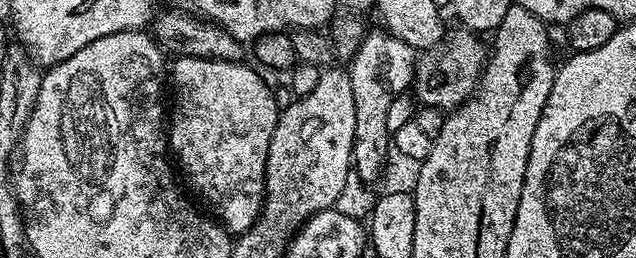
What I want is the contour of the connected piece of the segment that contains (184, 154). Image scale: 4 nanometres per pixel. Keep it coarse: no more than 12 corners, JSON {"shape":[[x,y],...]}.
{"shape":[[173,58],[174,163],[229,235],[260,217],[280,105],[247,62]]}

